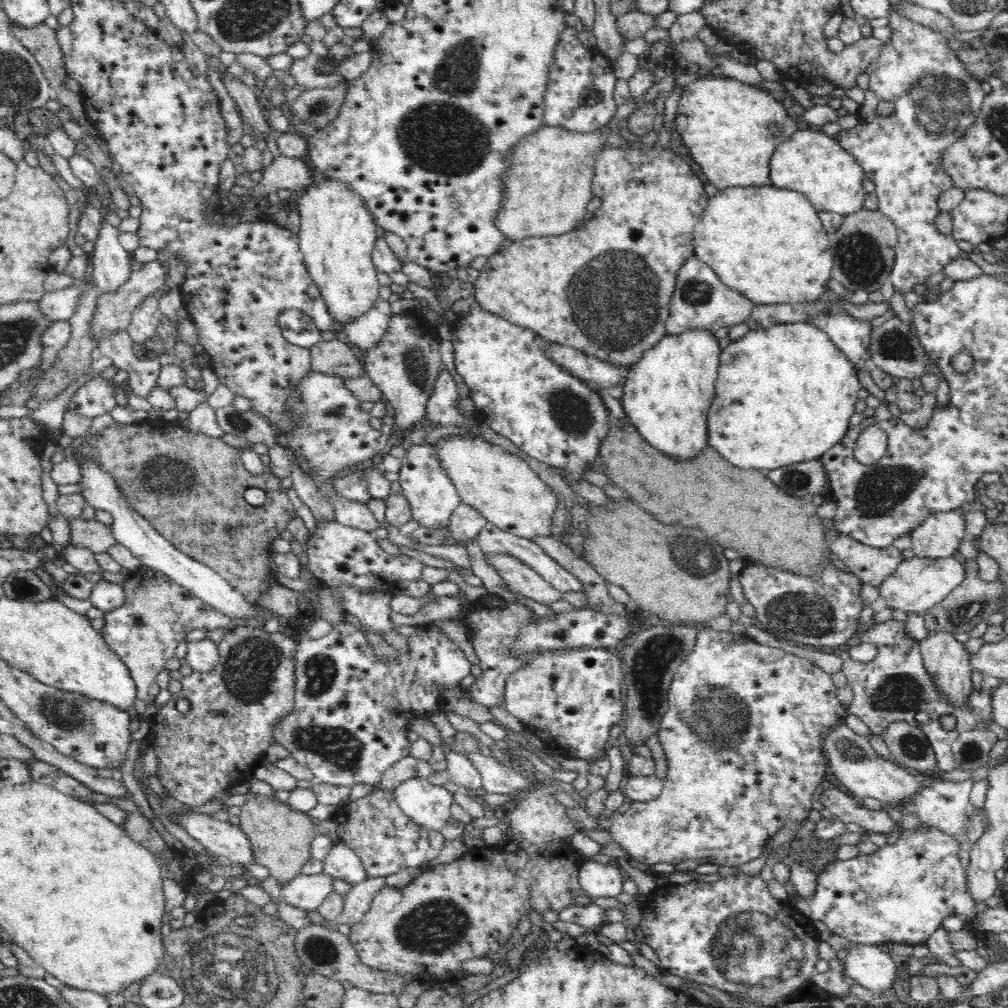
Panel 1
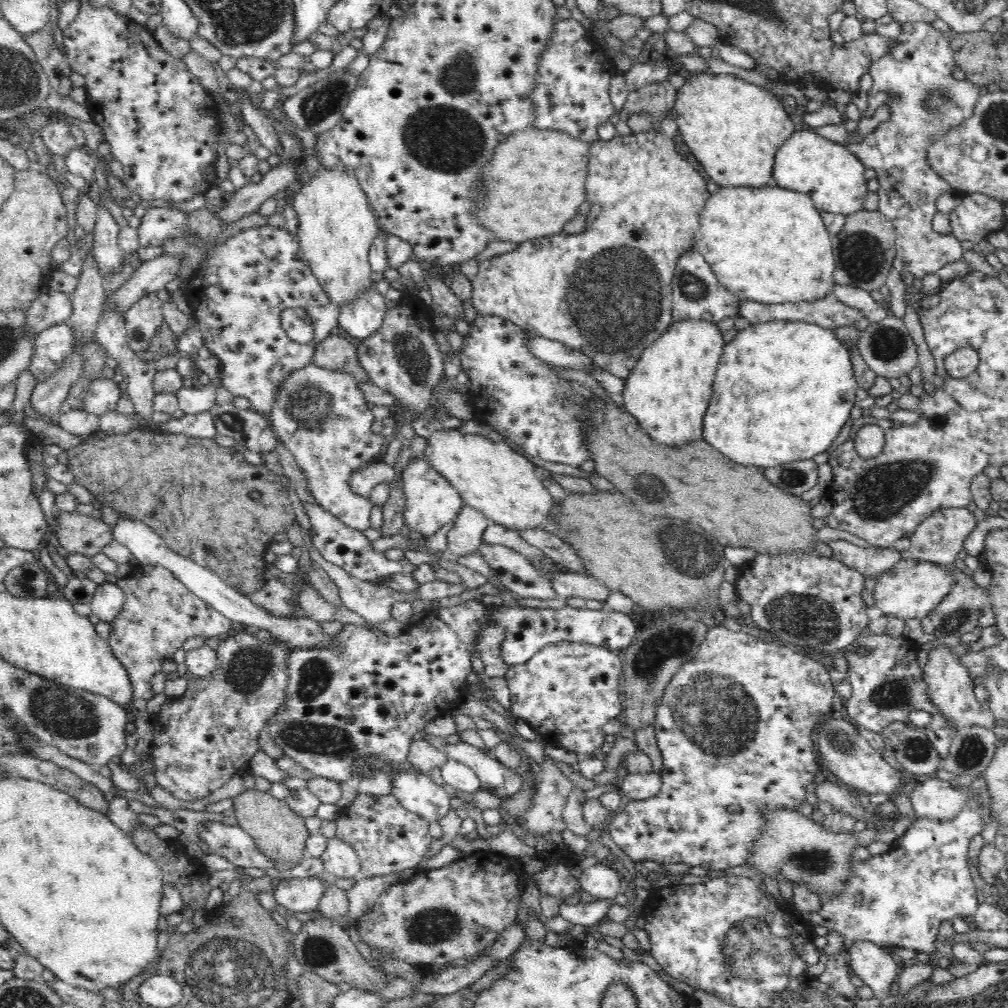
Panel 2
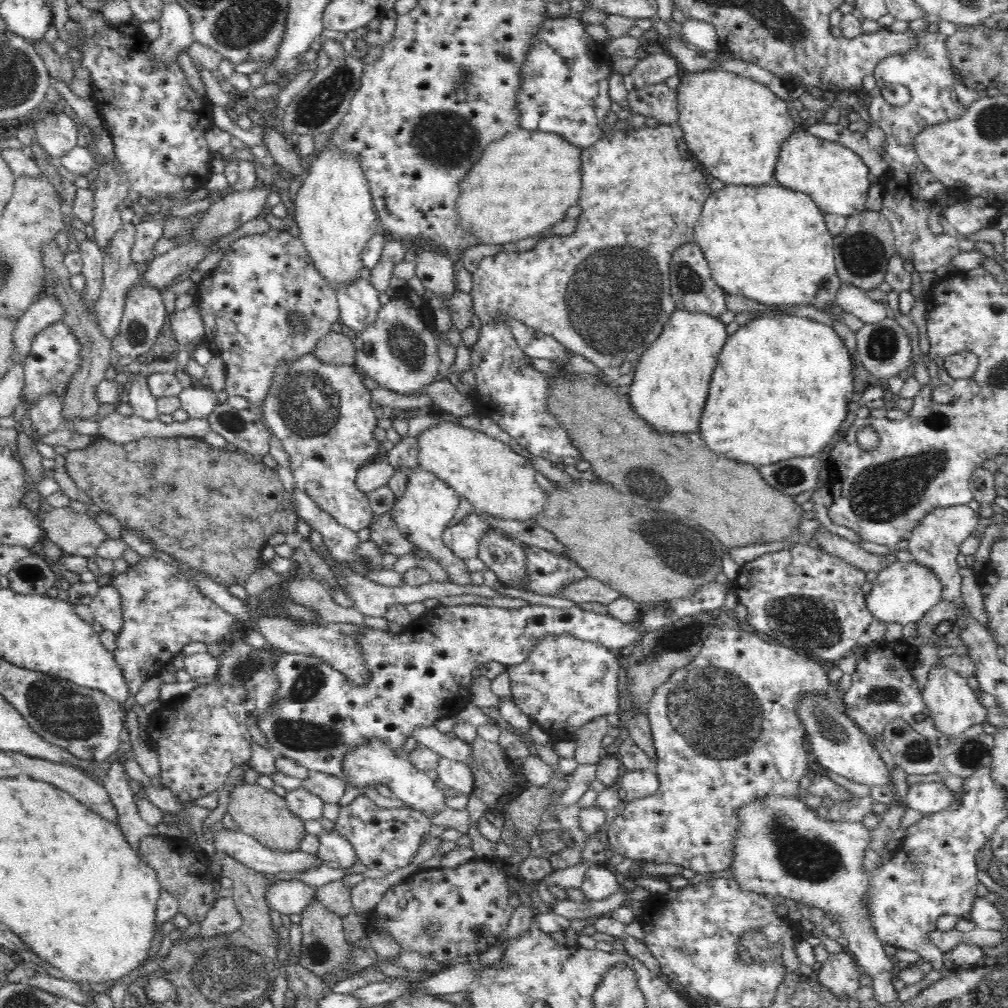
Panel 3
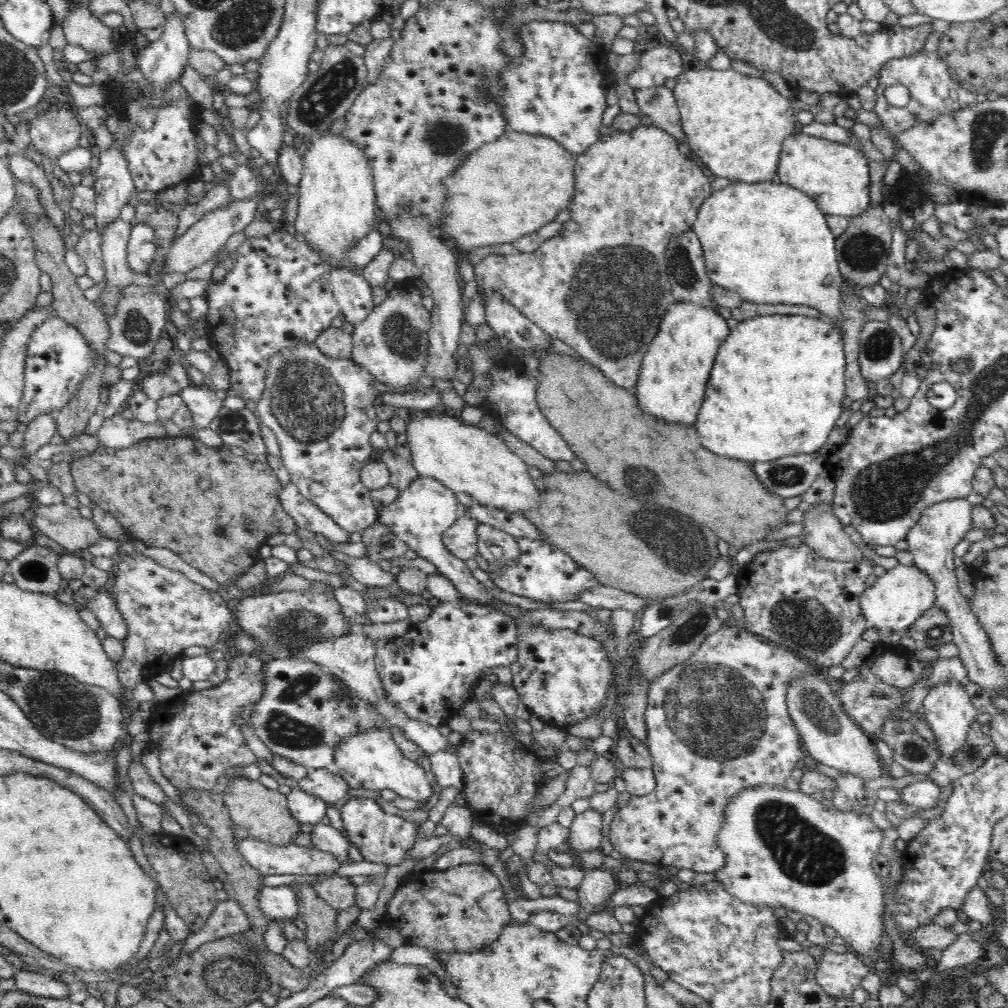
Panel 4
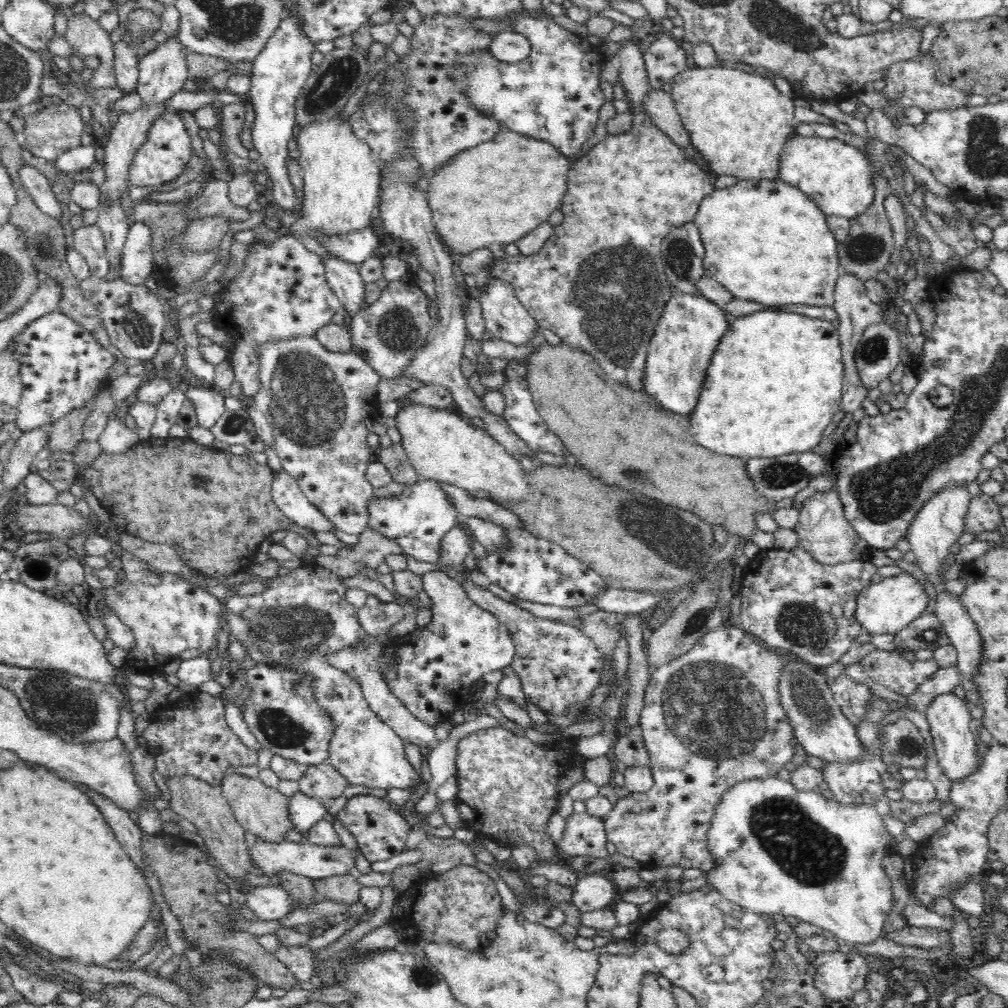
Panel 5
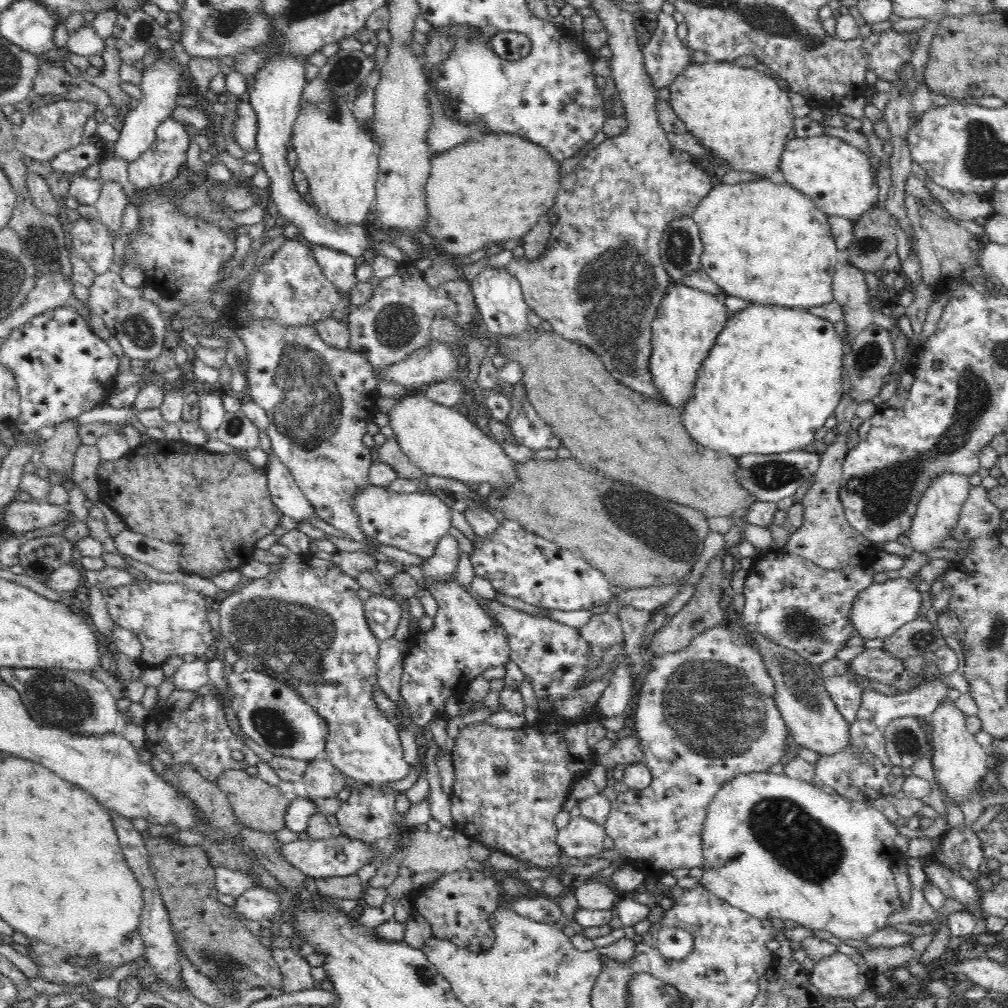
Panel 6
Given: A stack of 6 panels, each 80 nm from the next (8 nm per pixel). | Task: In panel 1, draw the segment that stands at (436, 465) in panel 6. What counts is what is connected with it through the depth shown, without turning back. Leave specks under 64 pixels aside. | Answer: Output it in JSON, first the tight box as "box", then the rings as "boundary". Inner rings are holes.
{"box":[438,437,558,541],"boundary":[[[474,437],[444,440],[438,450],[441,467],[458,490],[461,503],[474,507],[487,522],[507,534],[532,541],[552,536],[558,494],[524,460],[500,445]]]}

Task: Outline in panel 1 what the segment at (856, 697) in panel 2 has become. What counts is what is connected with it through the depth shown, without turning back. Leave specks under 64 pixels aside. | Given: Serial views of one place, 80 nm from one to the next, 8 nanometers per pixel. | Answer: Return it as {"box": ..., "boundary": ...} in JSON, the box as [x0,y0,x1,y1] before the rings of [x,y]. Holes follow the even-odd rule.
{"box":[836,619,993,772],"boundary":[[[889,619],[883,622],[868,625],[858,633],[857,642],[869,642],[876,646],[876,657],[869,662],[853,660],[848,652],[848,646],[841,648],[836,654],[842,660],[841,671],[847,677],[847,685],[852,688],[853,701],[848,712],[856,714],[871,733],[881,735],[891,722],[904,721],[912,726],[919,726],[936,755],[936,769],[952,772],[955,766],[955,756],[952,744],[962,732],[972,729],[989,730],[988,726],[993,720],[992,690],[972,688],[970,699],[966,706],[950,706],[949,699],[941,694],[940,687],[931,679],[924,666],[919,641],[912,638],[906,630],[905,620]],[[916,714],[928,714],[927,723],[920,723],[915,719]],[[952,714],[956,716],[958,725],[954,732],[946,732],[938,723],[938,716]]]}

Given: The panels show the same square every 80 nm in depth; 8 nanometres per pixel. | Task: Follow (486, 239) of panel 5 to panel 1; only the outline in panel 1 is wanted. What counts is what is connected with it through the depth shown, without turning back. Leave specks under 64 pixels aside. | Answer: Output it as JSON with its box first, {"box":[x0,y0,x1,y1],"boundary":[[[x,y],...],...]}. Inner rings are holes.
{"box":[496,126,605,241],"boundary":[[[546,126],[520,138],[505,156],[505,166],[510,166],[510,172],[502,176],[505,188],[502,189],[501,208],[496,221],[505,238],[521,241],[530,237],[560,236],[578,228],[586,214],[586,204],[592,200],[592,176],[596,172],[597,156],[604,148],[605,141],[598,130],[585,134],[564,127]]]}

